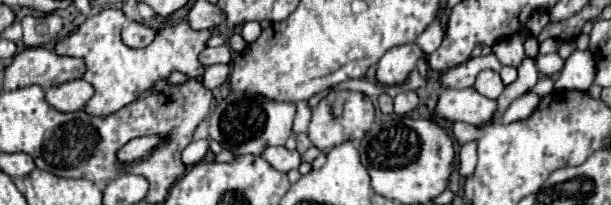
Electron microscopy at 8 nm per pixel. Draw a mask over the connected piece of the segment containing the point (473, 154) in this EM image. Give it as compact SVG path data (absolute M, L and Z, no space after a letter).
M469 142L461 148L461 154L459 154L459 174L465 178L471 178L475 164L477 164L477 144Z

